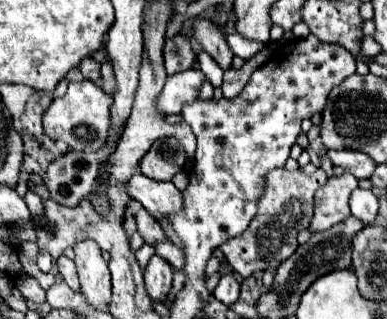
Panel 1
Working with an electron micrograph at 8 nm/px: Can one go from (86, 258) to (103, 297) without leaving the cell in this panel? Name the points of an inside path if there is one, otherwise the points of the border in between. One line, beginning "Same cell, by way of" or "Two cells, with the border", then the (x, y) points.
Same cell, by way of (93, 280)

